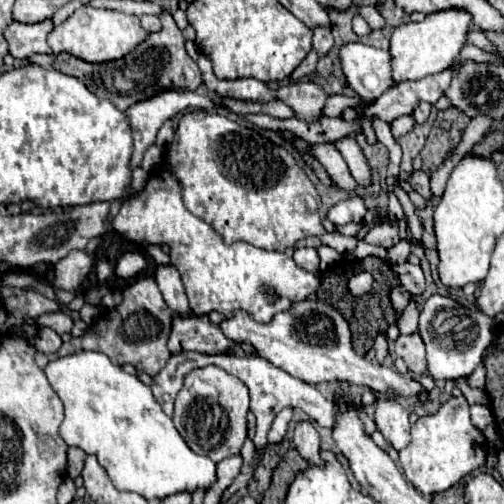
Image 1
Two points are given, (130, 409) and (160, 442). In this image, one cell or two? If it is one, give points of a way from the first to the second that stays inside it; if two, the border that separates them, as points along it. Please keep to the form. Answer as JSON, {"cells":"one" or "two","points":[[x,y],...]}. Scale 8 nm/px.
{"cells":"one","points":[[145,427]]}

